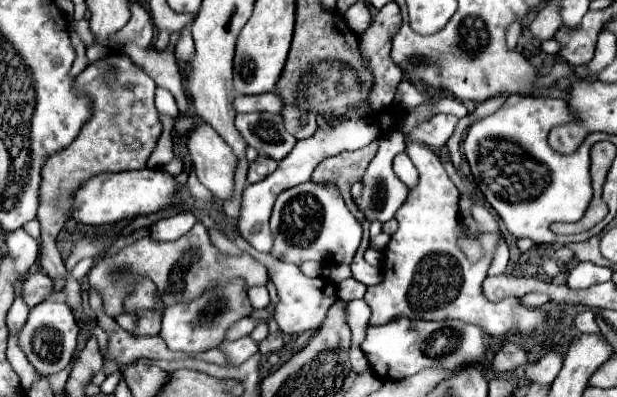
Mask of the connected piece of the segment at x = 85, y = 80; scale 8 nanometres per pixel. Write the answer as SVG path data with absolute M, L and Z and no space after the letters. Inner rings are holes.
M111 55L109 59L95 61L95 63L87 65L85 71L81 71L77 75L75 87L77 87L77 93L87 95L91 99L91 117L81 127L81 133L77 135L77 139L69 147L45 157L45 163L41 169L39 209L37 209L37 221L41 223L41 259L39 259L39 263L51 279L65 281L63 293L67 297L67 305L75 311L79 329L87 331L89 319L87 319L85 307L83 307L81 287L73 277L69 277L69 271L65 269L59 249L55 247L55 237L63 229L65 221L69 219L67 213L69 213L69 205L73 199L73 191L83 181L87 181L89 177L93 177L97 173L145 169L147 159L151 157L151 153L161 137L163 127L157 117L157 109L153 105L155 81L139 65L135 65L127 55ZM109 65L113 65L117 69L115 85L107 85L103 81L103 73Z

